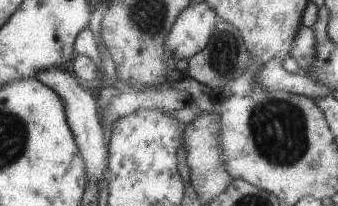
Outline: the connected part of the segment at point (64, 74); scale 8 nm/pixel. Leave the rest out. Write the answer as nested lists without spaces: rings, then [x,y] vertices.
[[[70,67],[42,70],[41,73],[36,75],[36,78],[54,88],[58,92],[58,95],[61,95],[65,103],[69,124],[73,128],[82,157],[85,159],[88,179],[90,182],[99,185],[104,176],[108,179],[106,169],[109,169],[110,140],[106,143],[106,139],[104,139],[104,125],[102,125],[101,111],[96,104],[97,100],[86,91],[85,87],[78,85],[78,79],[76,79],[76,75]]]

